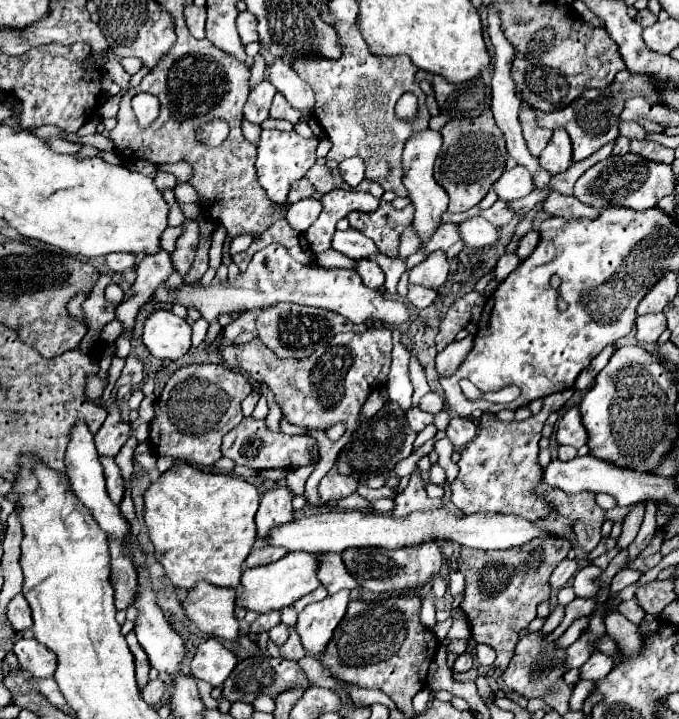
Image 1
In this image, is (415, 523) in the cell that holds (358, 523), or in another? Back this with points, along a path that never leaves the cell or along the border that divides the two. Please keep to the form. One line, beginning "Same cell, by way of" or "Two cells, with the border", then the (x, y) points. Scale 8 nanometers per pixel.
Same cell, by way of (386, 535)

